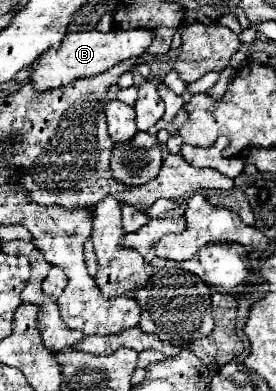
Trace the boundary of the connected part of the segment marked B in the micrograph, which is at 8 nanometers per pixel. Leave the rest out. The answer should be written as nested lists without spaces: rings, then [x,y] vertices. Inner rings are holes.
[[[112,29],[108,33],[102,33],[102,31],[68,33],[58,49],[52,49],[52,51],[44,53],[44,57],[40,57],[38,65],[32,67],[28,79],[38,93],[52,91],[62,85],[68,85],[76,79],[94,77],[98,73],[104,73],[124,59],[138,57],[148,49],[150,43],[152,43],[152,33],[148,33],[146,29],[130,29],[130,31],[114,31]]]

